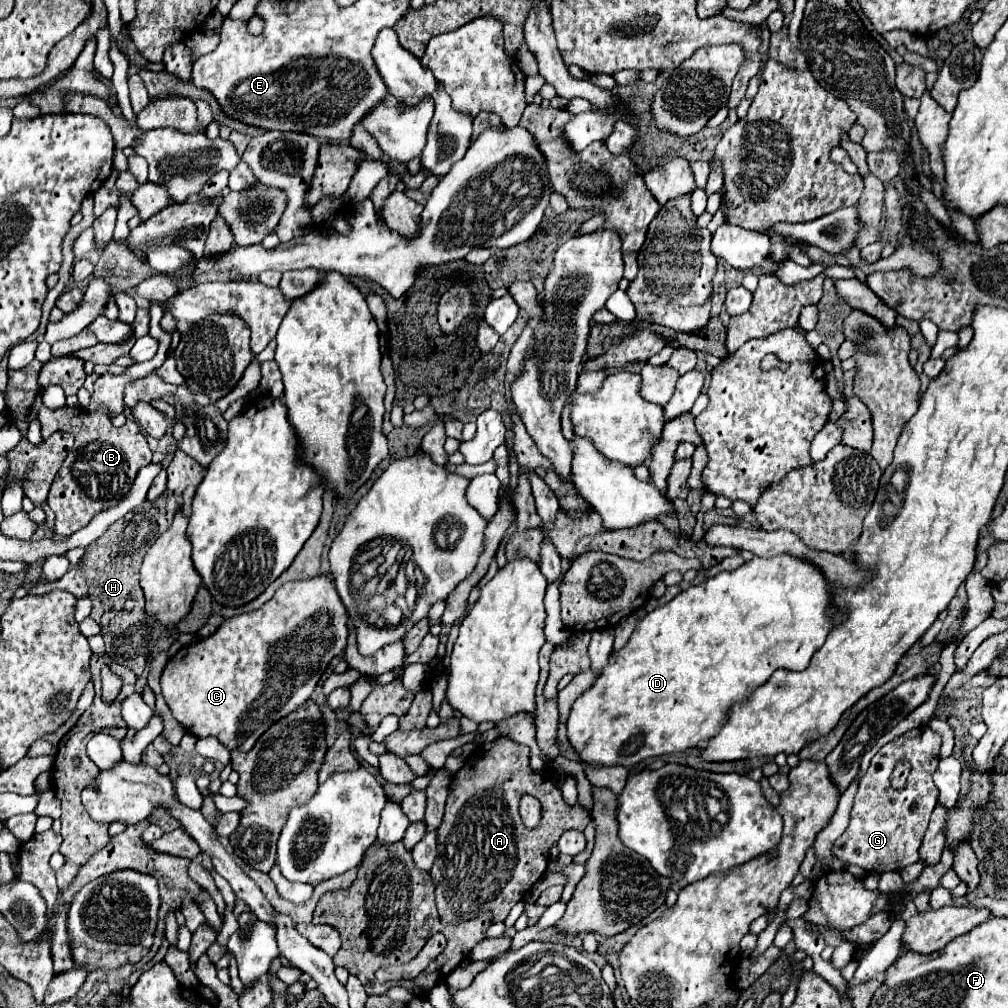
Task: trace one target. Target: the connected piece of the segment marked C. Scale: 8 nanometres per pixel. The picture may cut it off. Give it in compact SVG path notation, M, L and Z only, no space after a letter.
M320 576L320 578L310 578L308 582L288 582L284 586L280 586L280 590L276 590L274 598L270 602L266 602L260 610L256 612L248 612L248 614L240 614L240 616L234 616L234 618L228 618L210 638L206 640L200 640L192 646L186 646L182 650L178 650L166 664L164 672L162 672L162 678L160 678L160 684L162 684L162 696L166 700L166 704L170 706L172 710L172 716L190 732L194 734L196 738L208 738L208 736L214 736L218 738L228 750L242 750L242 752L250 752L252 746L256 744L256 738L260 738L276 720L280 718L286 718L290 712L294 712L300 704L304 704L312 690L316 688L322 672L328 668L330 660L338 654L344 652L346 648L346 638L348 638L348 614L346 614L346 608L332 584L332 576Z

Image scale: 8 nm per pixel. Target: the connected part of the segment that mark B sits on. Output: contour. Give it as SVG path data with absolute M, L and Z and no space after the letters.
M42 406L38 412L43 439L57 430L70 432L76 438L72 454L62 462L48 496L50 508L56 514L56 534L60 536L74 534L92 520L92 514L120 502L120 498L128 494L128 486L132 486L138 470L152 462L152 452L140 426L134 420L128 420L122 428L114 428L104 412L104 408L98 408L88 414L82 408L70 406L58 410Z

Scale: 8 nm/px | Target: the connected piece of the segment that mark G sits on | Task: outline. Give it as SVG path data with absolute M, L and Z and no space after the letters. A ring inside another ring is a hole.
M920 726L894 738L874 754L868 772L858 784L850 824L832 846L834 856L866 872L900 872L902 868L918 862L918 848L938 798L932 774L940 760L940 742L942 740L934 730ZM904 758L912 764L908 784L904 790L892 790L890 774L894 764Z

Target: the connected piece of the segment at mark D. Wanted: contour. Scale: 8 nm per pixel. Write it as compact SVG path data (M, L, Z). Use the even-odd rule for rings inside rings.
M754 556L750 562L746 562L744 566L740 566L734 572L720 572L714 578L708 578L706 582L702 582L698 586L690 586L688 590L674 596L668 604L658 606L652 612L648 612L636 624L626 646L610 656L608 664L604 666L602 674L596 678L592 688L588 688L574 702L570 716L568 716L568 722L566 722L566 736L568 736L570 746L580 756L582 762L586 762L594 768L602 768L602 766L634 768L646 758L656 758L656 756L674 754L674 752L682 752L688 748L704 746L708 742L708 738L712 738L716 734L716 730L720 730L720 726L724 724L726 712L732 706L732 702L748 698L748 694L754 690L754 686L762 686L778 668L804 670L810 664L812 654L824 644L828 630L832 628L832 622L834 622L832 618L826 616L828 604L830 604L830 590L828 590L826 578L820 578L820 574L816 574L816 570L812 570L812 566L804 566L804 562L796 562L796 558L760 558L760 556Z

